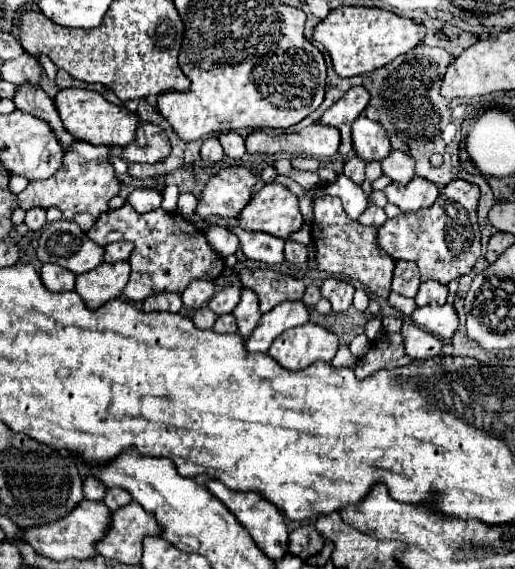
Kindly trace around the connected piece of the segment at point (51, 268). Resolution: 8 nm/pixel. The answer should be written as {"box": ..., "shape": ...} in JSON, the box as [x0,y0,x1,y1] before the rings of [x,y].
{"box":[40,265,76,291],"shape":[[[42,265],[40,277],[44,287],[48,287],[50,291],[74,291],[76,287],[76,275],[68,269],[60,269],[58,265]]]}

